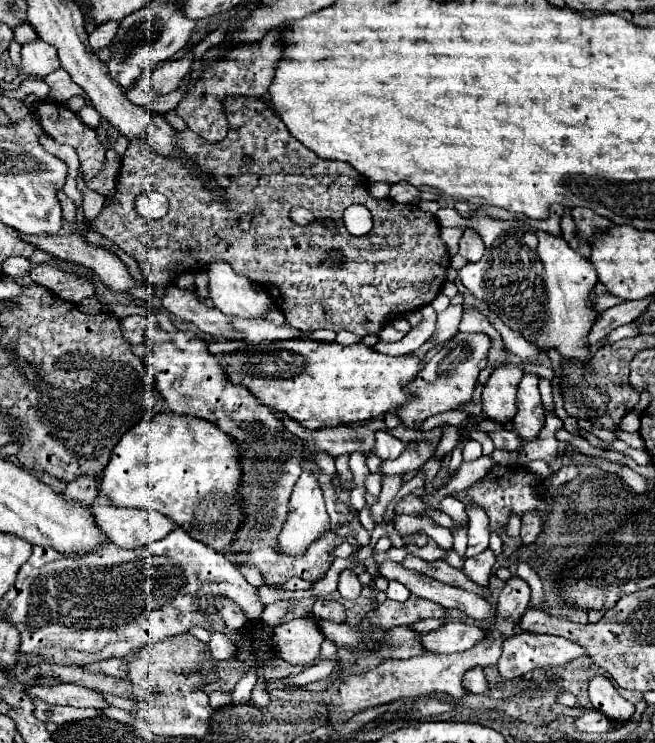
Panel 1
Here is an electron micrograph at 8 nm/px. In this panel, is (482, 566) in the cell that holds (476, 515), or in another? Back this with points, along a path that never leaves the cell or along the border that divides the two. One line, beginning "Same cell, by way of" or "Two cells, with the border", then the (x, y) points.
Two cells, with the border (465, 557), (471, 558), (477, 556), (478, 554), (481, 554), (482, 552), (484, 552), (484, 550), (487, 550), (489, 548)

